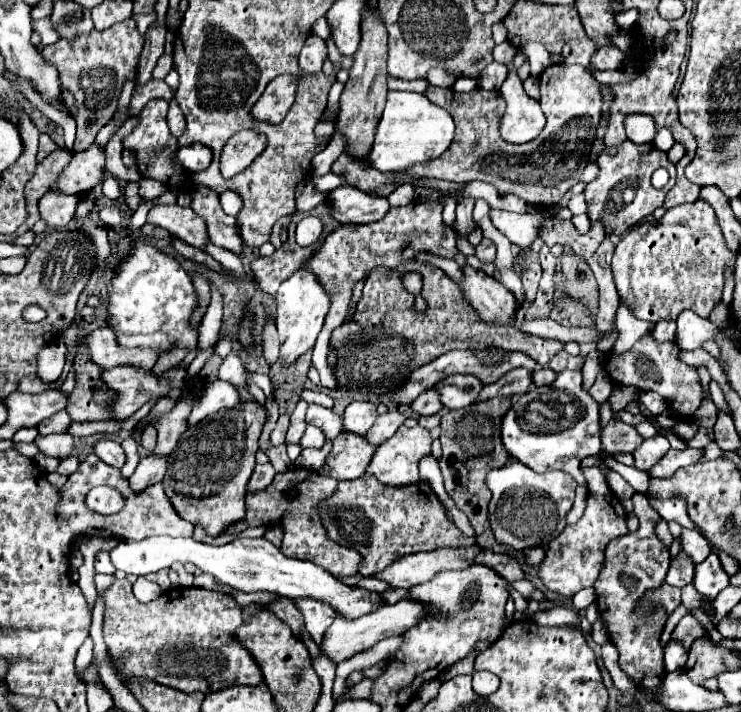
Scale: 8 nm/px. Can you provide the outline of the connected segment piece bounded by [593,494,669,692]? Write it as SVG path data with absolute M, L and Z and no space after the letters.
M633 494L633 514L639 518L639 530L615 538L607 544L603 570L595 582L597 606L601 620L609 630L609 640L619 650L619 666L633 680L639 690L659 688L665 678L661 632L667 622L667 614L662 607L656 607L652 614L641 617L636 614L637 602L645 592L657 590L669 568L669 550L659 542L655 534L655 524L659 514L649 506L645 494Z

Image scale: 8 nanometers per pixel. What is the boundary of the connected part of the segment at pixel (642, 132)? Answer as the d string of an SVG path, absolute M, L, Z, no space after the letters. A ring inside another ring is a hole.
M631 114L625 118L625 134L635 144L649 144L657 134L655 122L647 114Z

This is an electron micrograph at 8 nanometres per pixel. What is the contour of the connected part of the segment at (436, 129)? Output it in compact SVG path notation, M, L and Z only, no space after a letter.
M389 92L387 106L379 120L375 144L369 154L369 162L379 172L407 170L413 164L427 162L443 154L453 140L453 118L447 110L431 104L423 94L417 92Z

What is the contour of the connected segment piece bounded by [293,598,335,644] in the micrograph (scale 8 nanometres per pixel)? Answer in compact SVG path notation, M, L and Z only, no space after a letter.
M295 598L293 602L295 602L297 610L303 614L305 630L311 634L311 638L317 644L321 644L323 632L335 620L335 610L331 610L331 606L327 606L325 602L319 602L315 598Z

